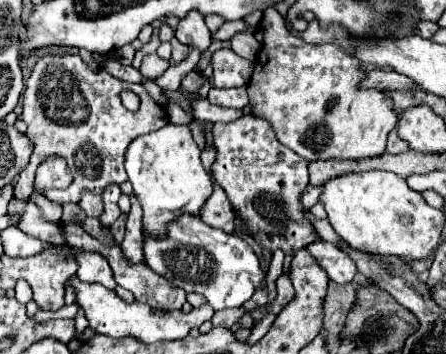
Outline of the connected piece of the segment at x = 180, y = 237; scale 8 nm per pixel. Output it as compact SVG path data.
M189 213L173 219L173 223L167 227L167 235L145 235L143 253L143 261L149 269L169 279L173 285L185 289L187 293L203 295L215 311L241 307L251 299L253 291L263 279L259 257L245 239L241 239L237 233L225 233L223 229L209 227L199 217Z

